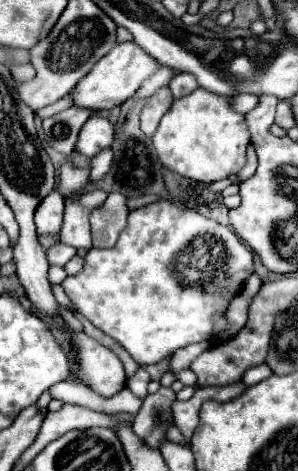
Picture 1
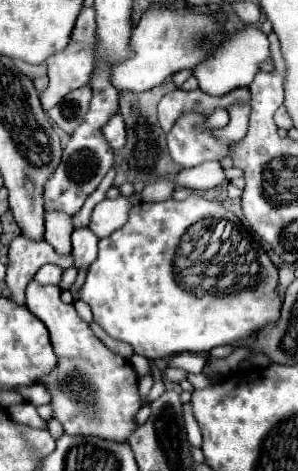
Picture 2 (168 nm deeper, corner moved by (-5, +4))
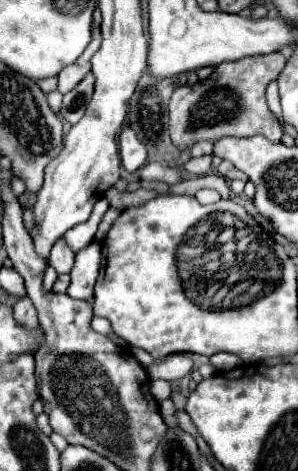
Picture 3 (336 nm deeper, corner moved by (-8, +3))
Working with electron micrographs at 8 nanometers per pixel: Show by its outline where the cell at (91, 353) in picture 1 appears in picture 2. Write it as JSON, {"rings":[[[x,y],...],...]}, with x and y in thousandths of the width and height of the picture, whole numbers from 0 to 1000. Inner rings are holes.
{"rings":[[[104,594],[91,603],[84,650],[151,688],[151,696],[164,701],[178,747],[191,752],[191,777],[138,807],[138,815],[158,824],[158,832],[171,841],[164,862],[178,866],[178,887],[191,896],[205,896],[218,921],[238,921],[238,926],[319,926],[319,930],[346,930],[346,934],[372,934],[372,938],[426,938],[433,926],[466,909],[466,900],[453,896],[453,879],[480,862],[473,845],[466,845],[466,824],[460,824],[466,803],[460,803],[440,769],[406,760],[399,752],[379,752],[312,709],[299,688],[285,688],[265,675],[265,667],[252,662],[252,650],[218,645],[198,628],[205,628],[198,607],[138,607],[138,603],[124,603],[124,594]]]}

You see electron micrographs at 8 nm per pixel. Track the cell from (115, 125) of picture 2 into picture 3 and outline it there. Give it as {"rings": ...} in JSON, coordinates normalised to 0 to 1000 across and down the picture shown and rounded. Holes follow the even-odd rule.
{"rings":[[[423,270],[403,291],[396,291],[396,304],[403,304],[403,333],[409,333],[409,350],[423,363],[456,363],[483,350],[490,342],[490,316],[483,308],[463,299],[456,282]]]}

